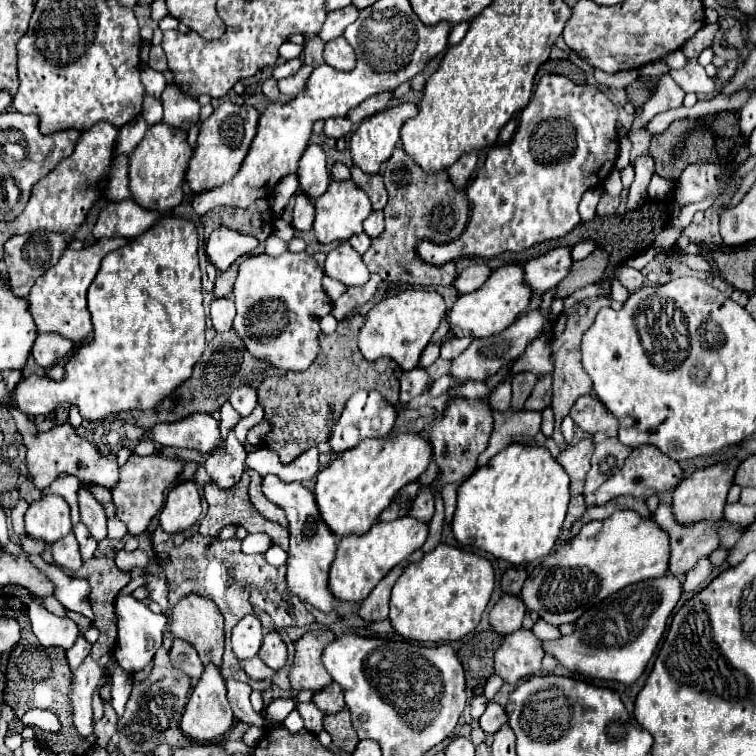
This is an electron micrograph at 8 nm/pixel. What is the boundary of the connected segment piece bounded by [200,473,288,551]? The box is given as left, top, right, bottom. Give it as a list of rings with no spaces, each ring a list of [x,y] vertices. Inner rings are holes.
[[[244,473],[242,479],[232,485],[230,489],[218,489],[214,483],[208,483],[206,489],[204,489],[204,495],[206,501],[208,501],[208,513],[206,517],[202,519],[200,523],[200,535],[216,535],[220,533],[224,527],[228,525],[234,525],[234,523],[242,523],[250,533],[256,533],[256,531],[262,531],[266,535],[270,535],[272,543],[282,547],[284,551],[288,551],[288,529],[284,529],[282,525],[274,525],[272,521],[266,521],[258,509],[254,509],[254,505],[250,505],[250,499],[248,499],[248,483],[250,483],[250,475]]]

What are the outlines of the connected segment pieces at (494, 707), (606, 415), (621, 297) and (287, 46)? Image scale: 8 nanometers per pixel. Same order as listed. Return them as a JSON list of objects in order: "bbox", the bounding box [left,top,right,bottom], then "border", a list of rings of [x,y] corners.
[{"bbox":[480,701,508,733],"border":[[[490,701],[486,711],[480,717],[480,727],[484,729],[484,733],[496,733],[502,727],[502,723],[506,723],[506,721],[508,721],[506,709],[500,703]]]},{"bbox":[570,395,618,435],"border":[[[586,395],[586,397],[578,397],[578,401],[574,403],[574,409],[570,411],[570,417],[574,419],[574,423],[594,435],[598,431],[606,431],[608,435],[616,435],[618,431],[618,421],[614,419],[614,415],[598,401],[596,395]]]},{"bbox":[610,281,630,303],"border":[[[613,281],[610,298],[614,301],[625,303],[630,296],[630,292],[623,287],[618,281]]]},{"bbox":[278,41,303,60],"border":[[[286,41],[282,47],[279,48],[278,53],[281,58],[284,60],[292,60],[299,58],[303,50],[302,45],[297,45],[292,43],[292,41]]]}]

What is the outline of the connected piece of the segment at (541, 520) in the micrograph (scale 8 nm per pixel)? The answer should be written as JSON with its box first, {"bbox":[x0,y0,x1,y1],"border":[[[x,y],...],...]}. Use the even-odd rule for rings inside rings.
{"bbox":[452,443,568,565],"border":[[[510,443],[458,489],[458,505],[452,519],[454,537],[462,545],[484,549],[512,565],[544,557],[562,533],[568,485],[568,473],[546,447]]]}

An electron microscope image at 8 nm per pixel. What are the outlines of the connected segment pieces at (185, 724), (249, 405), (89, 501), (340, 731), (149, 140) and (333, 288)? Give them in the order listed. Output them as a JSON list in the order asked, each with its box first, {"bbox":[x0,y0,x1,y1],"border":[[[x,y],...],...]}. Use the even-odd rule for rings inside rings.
[{"bbox":[180,665,234,743],"border":[[[206,665],[204,673],[202,673],[186,709],[184,709],[180,729],[184,735],[188,735],[190,739],[194,739],[198,743],[212,743],[218,737],[222,737],[232,727],[232,723],[234,723],[234,715],[232,715],[232,709],[230,709],[228,699],[226,699],[224,679],[222,679],[216,665]]]},{"bbox":[230,385,258,415],"border":[[[240,385],[238,389],[232,391],[230,395],[230,405],[242,415],[250,415],[254,411],[254,407],[258,405],[258,395],[256,395],[256,389],[252,385]]]},{"bbox":[78,491,106,541],"border":[[[78,491],[78,505],[80,505],[80,521],[88,527],[90,535],[96,541],[102,541],[106,537],[106,515],[102,505],[88,491]]]},{"bbox":[324,709,360,753],"border":[[[342,709],[340,713],[326,715],[324,717],[324,729],[332,735],[332,743],[342,751],[352,753],[356,749],[356,743],[360,741],[354,727],[352,727],[348,709]]]},{"bbox":[130,123,194,213],"border":[[[156,123],[148,127],[144,139],[130,153],[130,191],[138,205],[168,213],[182,201],[182,181],[194,149],[188,143],[188,133]]]},{"bbox":[322,277,346,301],"border":[[[324,277],[324,281],[322,281],[322,287],[324,287],[324,293],[334,301],[334,299],[338,299],[344,291],[346,291],[346,285],[342,285],[340,281],[336,281],[336,279],[330,279],[330,277]]]}]

